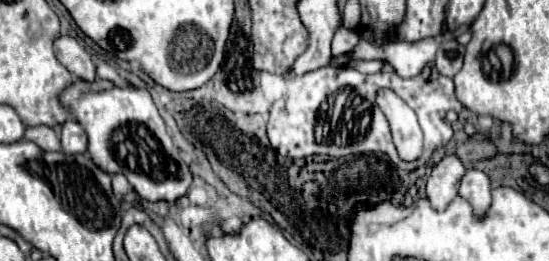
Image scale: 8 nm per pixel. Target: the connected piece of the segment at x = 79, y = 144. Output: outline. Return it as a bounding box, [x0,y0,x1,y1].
[61,119,87,155]

